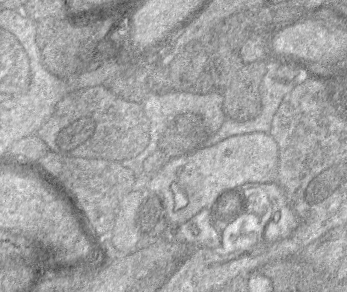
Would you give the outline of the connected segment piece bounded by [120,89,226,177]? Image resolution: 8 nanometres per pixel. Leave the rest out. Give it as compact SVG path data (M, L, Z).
M213 89L206 94L197 94L188 91L176 90L172 90L164 94L157 94L149 91L141 105L146 117L149 120L149 143L146 148L137 156L120 162L124 167L132 170L136 177L140 176L141 174L145 174L143 171L144 160L158 149L158 142L166 129L168 121L173 119L175 116L184 113L194 113L201 116L207 128L208 137L219 130L226 118L223 111L223 94L216 89Z

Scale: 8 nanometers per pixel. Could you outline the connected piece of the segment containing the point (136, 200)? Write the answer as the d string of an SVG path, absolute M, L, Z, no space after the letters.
M132 190L120 202L109 240L114 249L121 255L129 255L137 251L136 245L140 240L137 213L142 201L143 192Z

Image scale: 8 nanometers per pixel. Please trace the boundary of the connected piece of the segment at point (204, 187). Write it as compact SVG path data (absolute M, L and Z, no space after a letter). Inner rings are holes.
M253 132L228 137L209 147L201 147L195 151L169 159L164 166L151 175L146 189L164 198L169 224L182 224L193 218L204 208L212 208L216 200L220 201L225 194L246 183L277 182L279 150L275 139L264 132Z

